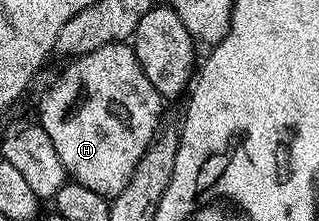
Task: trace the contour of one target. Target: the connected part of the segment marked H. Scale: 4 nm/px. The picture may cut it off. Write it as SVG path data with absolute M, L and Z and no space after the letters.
M129 43L104 45L72 58L68 64L54 79L53 86L41 97L41 106L37 109L41 116L38 117L39 123L43 131L47 131L66 174L72 180L78 181L83 187L91 187L91 191L99 191L99 195L115 198L127 186L136 164L157 135L163 121L162 95L155 91L155 87L151 87L151 79L143 75L143 67L139 67L139 59Z

